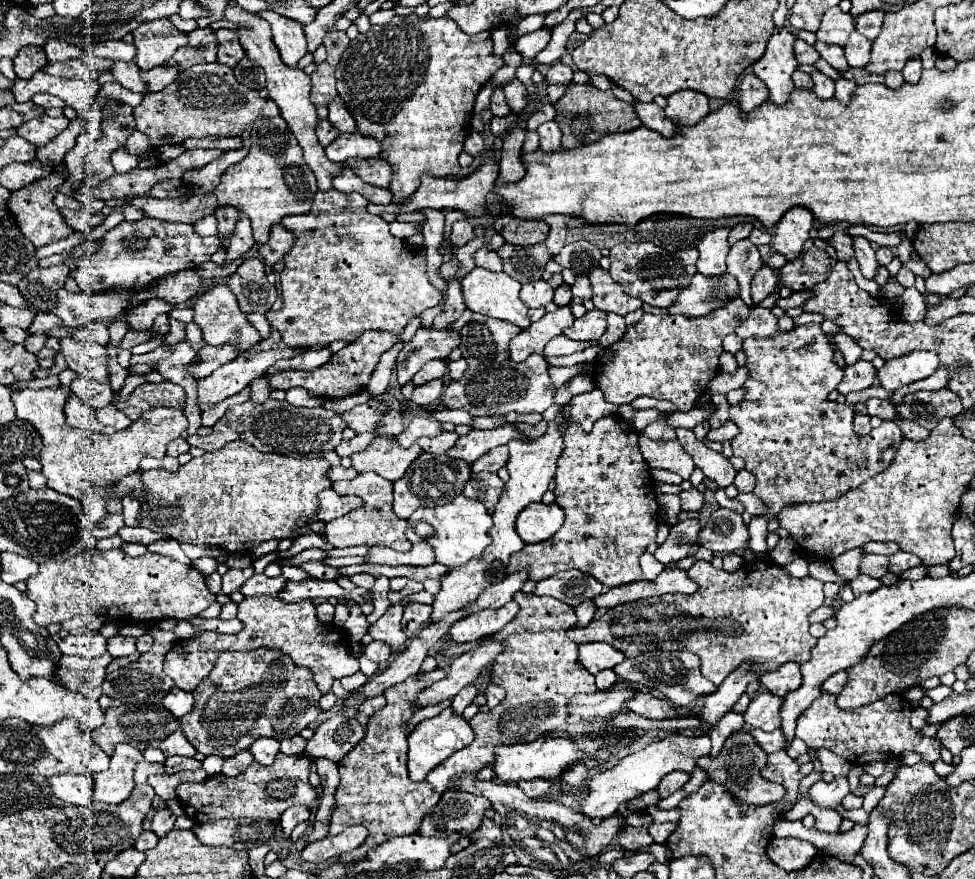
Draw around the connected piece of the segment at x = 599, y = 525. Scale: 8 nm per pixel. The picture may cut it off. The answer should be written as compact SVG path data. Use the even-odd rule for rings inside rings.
M606 416L594 424L590 434L582 432L578 424L572 424L564 432L564 450L556 464L556 504L564 508L566 520L562 528L546 542L540 544L524 544L524 548L512 554L506 570L518 572L528 570L530 580L544 580L558 572L566 572L578 568L586 574L592 574L604 586L622 586L636 580L642 580L642 570L638 558L646 552L648 544L656 540L658 528L658 504L656 492L650 488L650 468L644 462L638 446L638 432L632 424L622 420L620 416Z

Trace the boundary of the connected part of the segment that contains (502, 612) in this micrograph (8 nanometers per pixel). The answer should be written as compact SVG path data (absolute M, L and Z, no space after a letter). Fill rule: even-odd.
M514 600L496 610L488 608L468 614L466 618L452 624L450 638L456 642L476 642L482 636L490 636L496 630L502 630L516 614L518 614L518 602Z

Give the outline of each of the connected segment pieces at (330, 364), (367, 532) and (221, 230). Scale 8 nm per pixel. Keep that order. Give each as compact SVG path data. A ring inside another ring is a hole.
M366 330L364 334L360 334L360 338L356 338L356 342L350 342L340 352L332 354L332 358L324 366L320 366L312 372L296 372L296 374L278 372L278 374L270 376L270 386L276 390L288 390L288 388L300 386L300 388L306 388L308 392L312 392L320 398L350 396L350 394L362 390L370 382L370 376L372 376L372 372L380 360L380 354L384 350L392 348L396 342L400 342L400 334L388 334L384 330Z
M364 472L358 474L354 480L341 480L333 484L333 489L339 493L362 496L363 505L350 513L332 520L326 524L326 538L334 548L348 548L348 546L388 546L394 550L410 550L412 544L406 540L406 520L400 520L392 510L392 482L384 480L378 474Z
M218 206L216 208L216 214L218 214L218 238L220 242L224 242L226 238L232 236L234 228L236 228L236 222L240 218L240 212L236 208L226 208L226 206Z

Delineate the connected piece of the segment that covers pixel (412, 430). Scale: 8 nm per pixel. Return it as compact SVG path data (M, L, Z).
M438 404L434 410L430 410L428 412L428 416L416 416L416 418L412 418L412 422L406 426L406 430L402 432L402 434L398 434L398 436L394 436L394 442L398 444L398 446L404 446L404 448L408 448L408 446L412 446L418 438L422 438L422 436L428 436L428 438L434 438L436 434L442 434L444 430L442 430L442 424L436 420L436 412L442 412L442 410L446 410L446 406L444 404Z

